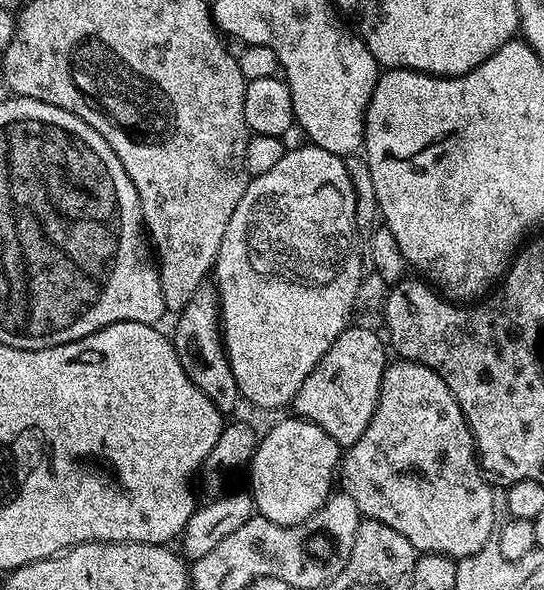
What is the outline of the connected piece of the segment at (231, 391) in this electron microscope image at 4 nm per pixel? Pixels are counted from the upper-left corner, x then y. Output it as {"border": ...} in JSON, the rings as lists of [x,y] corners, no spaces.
{"border":[[[209,281],[201,283],[185,308],[176,312],[175,319],[177,324],[171,330],[171,342],[179,357],[179,365],[183,365],[183,373],[191,377],[211,405],[221,410],[222,416],[232,416],[229,414],[236,409],[237,403],[242,402],[242,398],[221,337],[221,307],[217,303],[216,286]]]}

